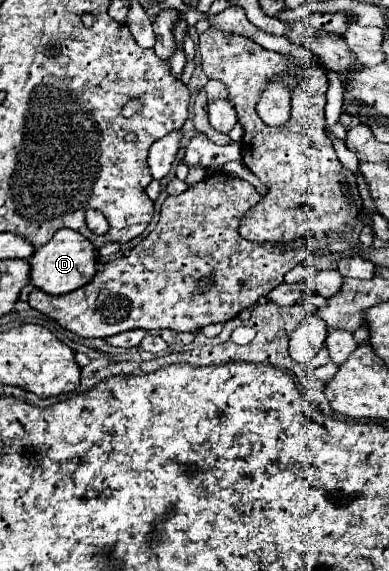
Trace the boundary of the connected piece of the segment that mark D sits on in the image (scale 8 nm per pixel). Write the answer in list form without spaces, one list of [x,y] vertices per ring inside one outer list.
[[[61,228],[57,232],[57,236],[53,236],[51,242],[37,248],[33,258],[29,258],[31,284],[47,294],[53,294],[53,296],[73,292],[81,286],[85,286],[87,282],[91,282],[91,278],[97,274],[95,260],[97,260],[95,246],[85,236],[81,236],[79,232],[75,232],[71,228]]]

